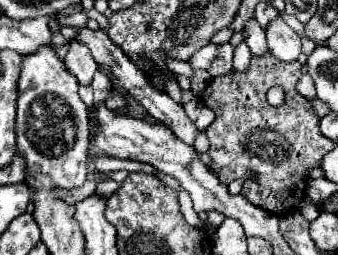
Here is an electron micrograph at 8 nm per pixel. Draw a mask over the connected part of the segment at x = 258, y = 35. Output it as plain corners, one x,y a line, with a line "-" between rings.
248,19
244,23
244,29
242,29
242,35
244,35
244,43
250,47
252,53
266,53
268,47
266,47
266,37
264,37
264,29
258,25
256,19

